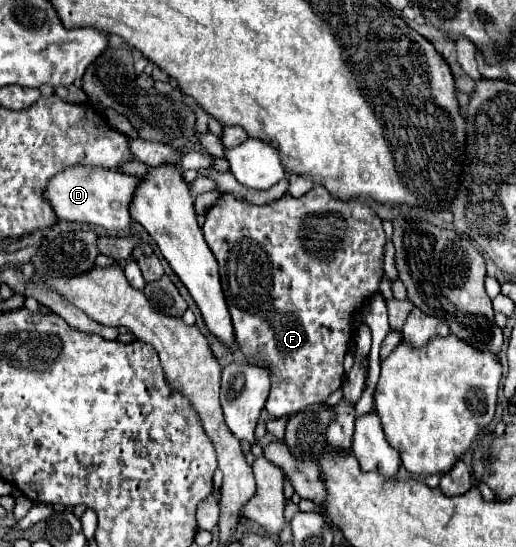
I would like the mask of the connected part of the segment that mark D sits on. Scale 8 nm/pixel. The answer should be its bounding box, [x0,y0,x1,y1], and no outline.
[43,166,139,230]

